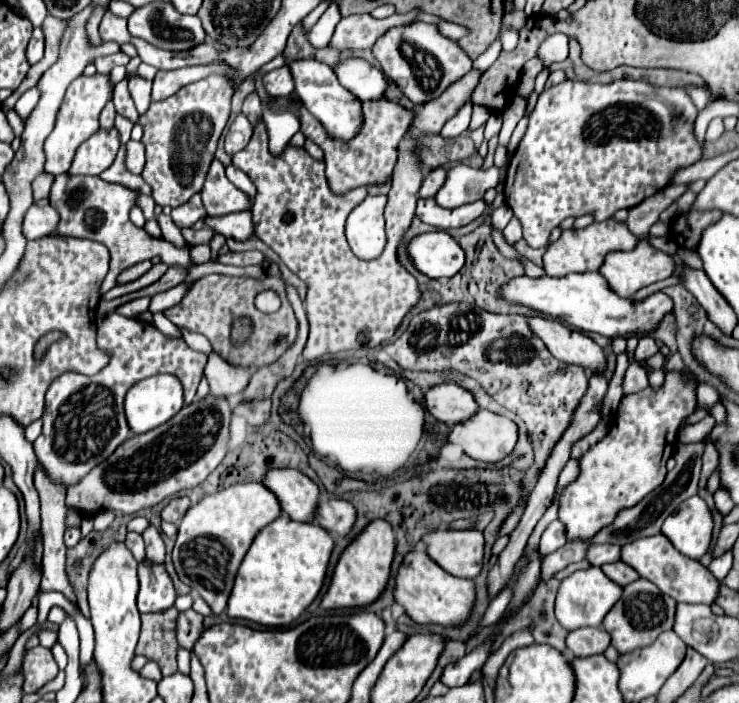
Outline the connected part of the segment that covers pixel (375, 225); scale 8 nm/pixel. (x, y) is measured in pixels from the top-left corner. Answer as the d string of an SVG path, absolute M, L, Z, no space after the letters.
M368 196L346 222L346 238L358 258L376 258L386 246L384 208L388 196Z

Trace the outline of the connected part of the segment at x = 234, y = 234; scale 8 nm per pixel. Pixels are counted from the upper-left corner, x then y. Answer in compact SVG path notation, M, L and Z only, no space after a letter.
M236 212L232 216L222 216L220 220L212 220L210 216L206 218L206 224L224 234L226 238L234 240L248 240L254 236L254 222L252 222L252 212Z

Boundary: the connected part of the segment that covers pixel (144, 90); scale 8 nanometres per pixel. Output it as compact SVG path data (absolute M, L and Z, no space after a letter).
M134 56L130 60L130 64L126 66L126 80L128 80L128 90L132 94L132 100L136 102L136 110L140 114L144 114L148 110L148 104L150 104L150 90L152 90L152 82L138 76L136 70L138 70L138 64L142 60L138 56Z

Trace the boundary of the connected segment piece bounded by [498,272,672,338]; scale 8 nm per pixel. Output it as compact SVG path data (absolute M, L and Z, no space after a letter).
M598 272L568 274L562 278L554 278L548 274L540 278L530 278L526 274L516 276L498 288L498 298L504 302L522 304L534 310L536 314L550 320L560 320L570 328L582 332L598 332L610 338L616 334L628 334L636 330L652 330L656 328L660 318L672 310L672 298L668 298L664 292L656 292L638 304L616 296Z

